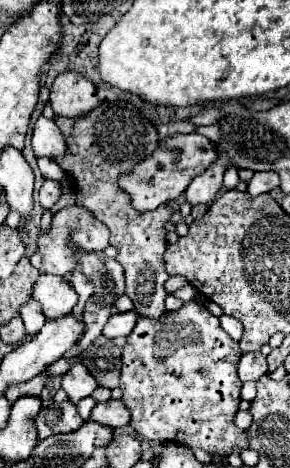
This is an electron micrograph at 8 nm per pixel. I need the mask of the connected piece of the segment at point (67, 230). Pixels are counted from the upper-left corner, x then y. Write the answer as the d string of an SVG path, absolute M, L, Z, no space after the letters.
M69 206L59 210L53 216L49 232L41 232L37 238L37 250L41 252L41 262L43 262L43 272L57 276L69 276L77 266L74 251L69 247L71 241L81 252L99 252L105 246L109 246L109 232L105 224L99 224L85 208L79 206Z

